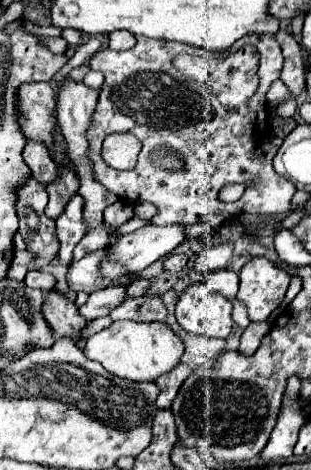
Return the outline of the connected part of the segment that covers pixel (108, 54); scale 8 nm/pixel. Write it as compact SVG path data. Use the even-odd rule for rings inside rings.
M251 34L247 36L247 42L251 42L259 50L261 84L257 94L237 110L225 110L217 102L217 98L205 98L189 78L175 70L173 58L193 52L191 46L137 36L137 44L131 50L115 52L105 48L91 56L89 67L105 74L105 82L99 90L99 102L89 126L89 166L93 166L93 176L97 178L97 182L101 182L119 198L131 200L133 204L155 204L159 212L153 217L153 224L157 226L175 222L205 222L211 228L217 228L237 212L287 212L295 188L273 170L271 158L277 150L269 140L265 140L269 128L265 94L271 82L281 74L283 56L273 34ZM113 132L133 132L141 140L143 148L133 170L121 172L103 162L101 144L105 136ZM163 142L185 158L183 172L165 172L149 162L151 150L163 146ZM237 182L243 182L247 186L241 200L233 204L219 202L219 190L225 184Z

